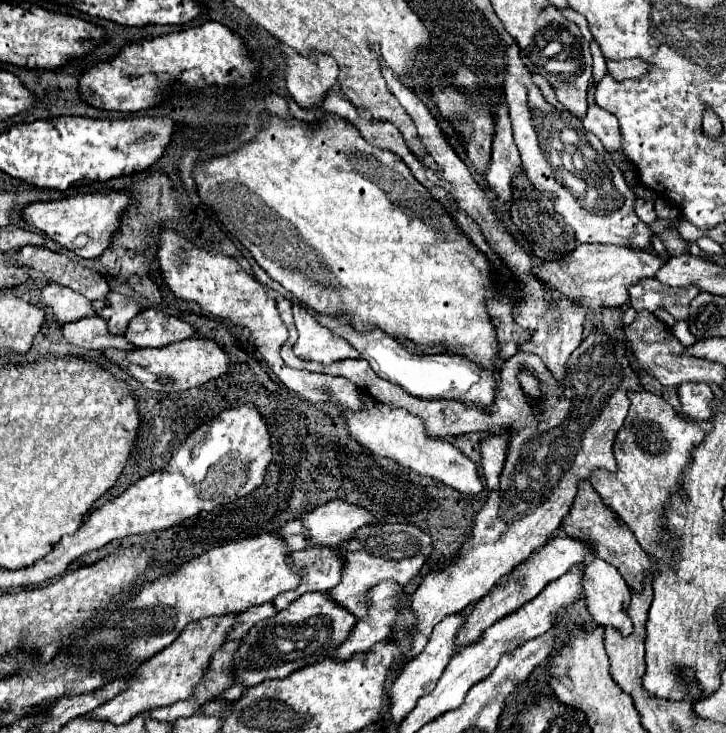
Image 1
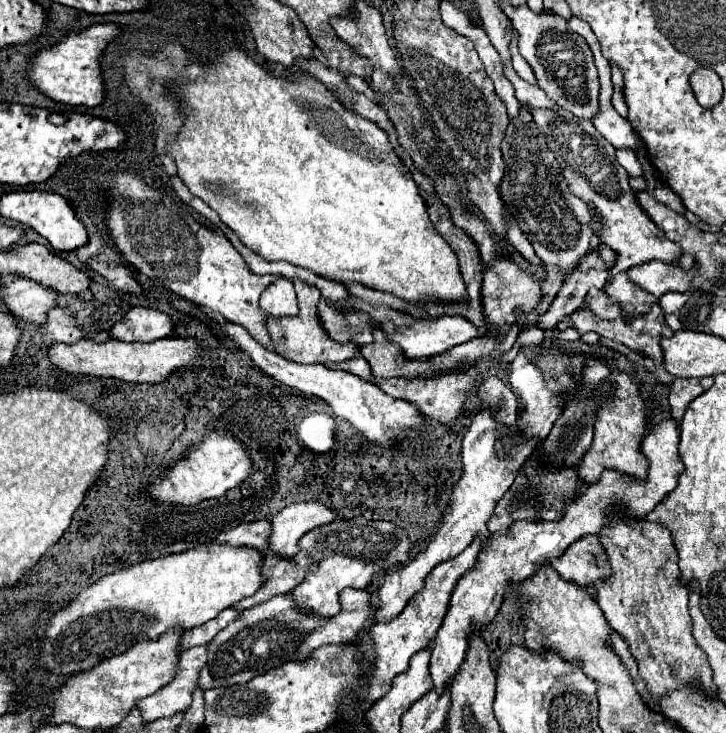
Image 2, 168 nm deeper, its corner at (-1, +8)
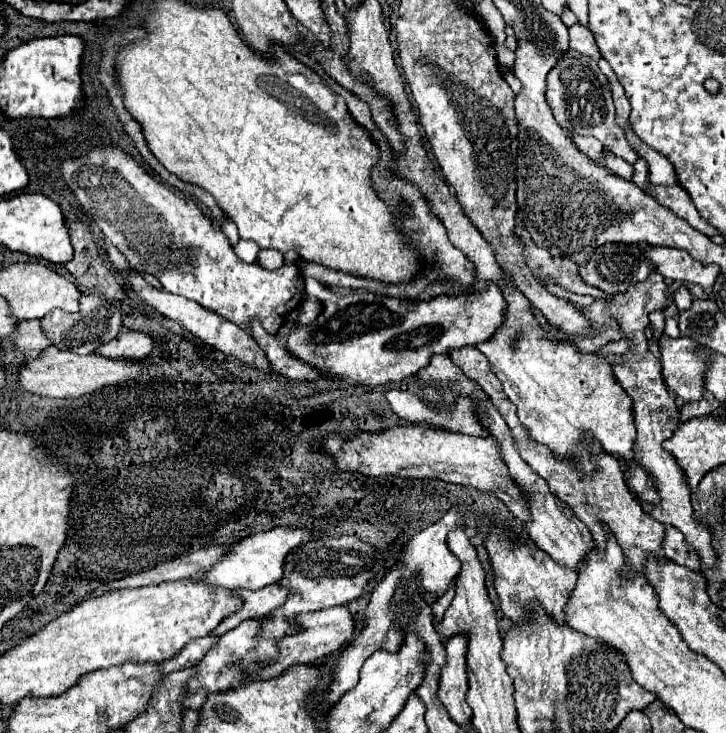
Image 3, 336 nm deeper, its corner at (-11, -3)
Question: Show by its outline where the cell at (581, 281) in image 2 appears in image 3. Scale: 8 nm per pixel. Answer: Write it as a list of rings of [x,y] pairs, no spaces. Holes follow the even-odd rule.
[[[605,243],[589,253],[587,263],[579,267],[579,275],[585,283],[589,283],[593,287],[601,287],[601,289],[605,287],[607,295],[617,295],[617,293],[623,293],[633,283],[645,281],[653,269],[655,269],[655,265],[645,259],[645,253],[641,251],[639,245]]]

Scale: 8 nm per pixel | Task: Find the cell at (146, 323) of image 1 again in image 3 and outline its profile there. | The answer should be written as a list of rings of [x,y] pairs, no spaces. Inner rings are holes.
[[[119,331],[119,335],[95,349],[95,355],[105,359],[143,359],[153,349],[153,341],[147,333],[139,331]]]

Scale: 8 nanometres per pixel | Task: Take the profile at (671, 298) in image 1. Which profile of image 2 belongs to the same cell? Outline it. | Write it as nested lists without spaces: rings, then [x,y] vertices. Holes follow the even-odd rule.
[[[627,272],[617,274],[609,286],[603,288],[605,294],[609,294],[615,302],[619,302],[623,306],[623,314],[625,316],[633,316],[633,314],[643,314],[651,310],[651,304],[657,304],[659,298],[653,296],[651,292],[639,288],[633,280],[629,280]]]

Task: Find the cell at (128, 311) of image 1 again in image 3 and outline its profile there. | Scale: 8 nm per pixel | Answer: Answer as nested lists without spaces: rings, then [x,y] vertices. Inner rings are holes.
[[[81,295],[77,313],[51,311],[51,315],[45,315],[41,319],[41,329],[57,349],[69,349],[73,353],[87,355],[93,353],[95,347],[109,343],[121,331],[121,313],[107,299],[99,299],[97,295]]]

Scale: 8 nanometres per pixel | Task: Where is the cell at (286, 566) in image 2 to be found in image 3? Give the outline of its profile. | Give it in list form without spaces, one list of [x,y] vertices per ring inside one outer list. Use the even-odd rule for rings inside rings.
[[[267,585],[259,591],[247,591],[247,589],[237,589],[235,595],[243,601],[241,609],[227,615],[215,629],[211,635],[223,635],[225,631],[237,627],[241,621],[245,619],[261,619],[265,615],[269,615],[271,611],[275,611],[279,607],[279,603],[283,603],[283,599],[287,599],[287,591],[283,591],[283,587],[279,585]]]

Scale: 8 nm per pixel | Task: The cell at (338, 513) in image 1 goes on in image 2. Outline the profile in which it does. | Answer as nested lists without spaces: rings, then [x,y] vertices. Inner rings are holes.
[[[309,500],[291,504],[271,518],[273,534],[267,552],[275,552],[279,556],[295,556],[299,552],[299,540],[307,532],[323,524],[331,524],[337,518],[341,516],[323,502]]]

